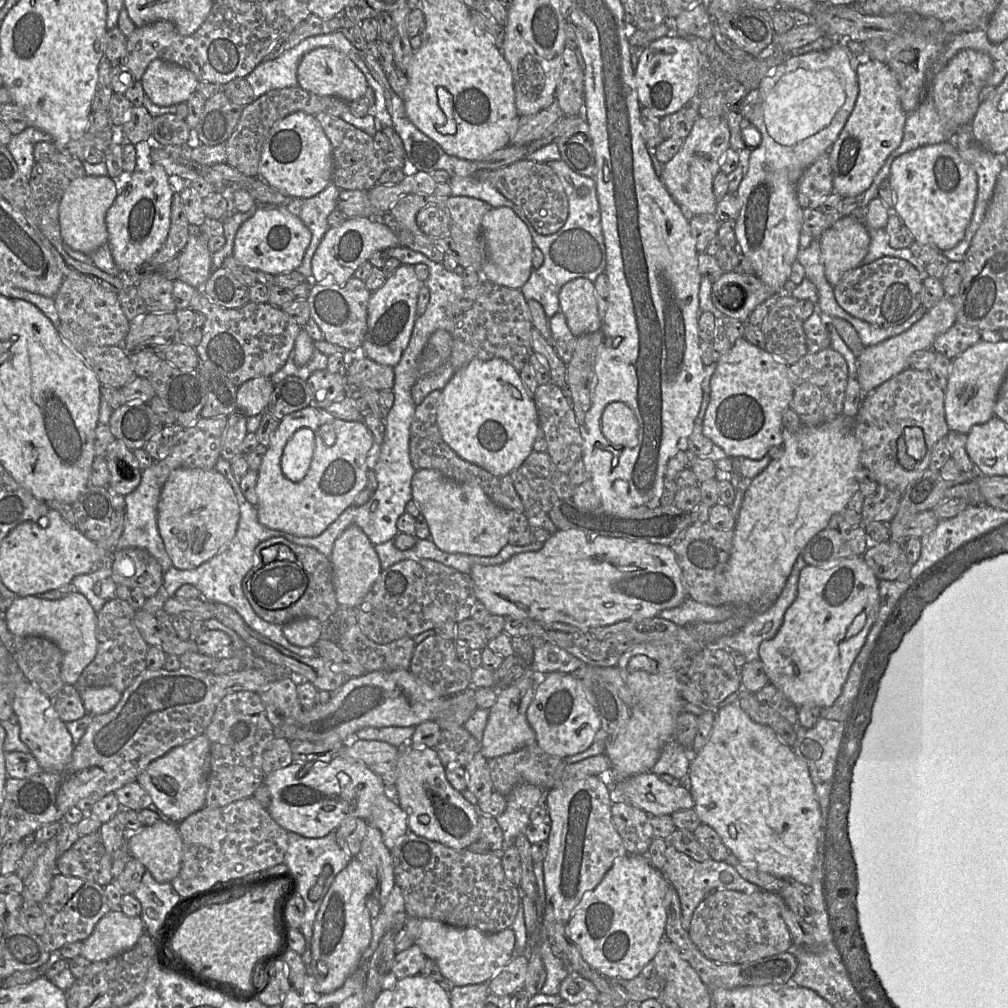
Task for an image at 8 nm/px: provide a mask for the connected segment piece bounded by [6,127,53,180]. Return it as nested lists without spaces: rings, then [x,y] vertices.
[[[28,127],[18,135],[13,135],[6,147],[15,160],[20,172],[29,180],[32,168],[36,163],[33,151],[38,142],[52,142],[47,132],[36,127]]]

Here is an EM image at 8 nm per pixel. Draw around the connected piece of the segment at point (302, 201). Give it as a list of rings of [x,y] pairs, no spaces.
[[[330,183],[323,191],[311,198],[293,198],[286,211],[298,217],[310,230],[311,242],[304,254],[301,265],[296,269],[308,280],[312,277],[311,261],[325,233],[330,228],[327,218],[337,209],[340,189]]]

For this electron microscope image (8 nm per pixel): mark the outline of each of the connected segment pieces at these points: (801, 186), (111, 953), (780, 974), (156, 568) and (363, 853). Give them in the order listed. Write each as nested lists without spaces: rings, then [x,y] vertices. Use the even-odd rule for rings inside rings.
[[[826,152],[807,167],[799,179],[797,183],[798,202],[803,209],[817,209],[833,191],[830,154]]]
[[[110,911],[83,941],[81,956],[92,963],[116,957],[133,948],[143,933],[147,932],[140,916],[129,917],[122,911]]]
[[[671,884],[666,892],[665,907],[667,911],[665,938],[671,941],[679,951],[681,957],[698,973],[702,982],[711,992],[717,989],[735,989],[739,987],[764,986],[769,984],[785,985],[792,983],[792,976],[797,969],[797,959],[790,951],[742,964],[717,963],[701,953],[690,939],[688,931],[683,928],[680,900],[676,890]]]
[[[136,548],[115,551],[113,561],[112,579],[116,585],[138,588],[147,599],[162,587],[164,572],[157,560],[147,551]]]
[[[368,824],[361,849],[355,857],[375,880],[372,895],[383,908],[395,885],[390,850],[383,842],[382,834],[374,825]]]

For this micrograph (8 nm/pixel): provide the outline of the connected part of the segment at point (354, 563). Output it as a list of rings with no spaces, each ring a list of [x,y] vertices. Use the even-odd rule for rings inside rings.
[[[357,525],[349,526],[335,540],[330,561],[335,597],[339,605],[356,607],[379,578],[382,569],[374,546]]]

